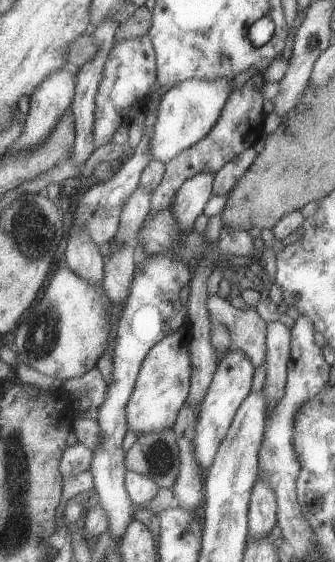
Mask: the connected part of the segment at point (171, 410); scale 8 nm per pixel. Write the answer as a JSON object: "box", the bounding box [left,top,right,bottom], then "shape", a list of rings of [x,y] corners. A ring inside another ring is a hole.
{"box":[125,319,191,436],"shape":[[[186,319],[179,330],[169,332],[165,338],[160,338],[145,355],[125,405],[125,420],[129,432],[133,432],[136,436],[143,436],[143,434],[153,434],[172,428],[177,413],[186,402],[190,391],[191,367],[188,342]]]}

